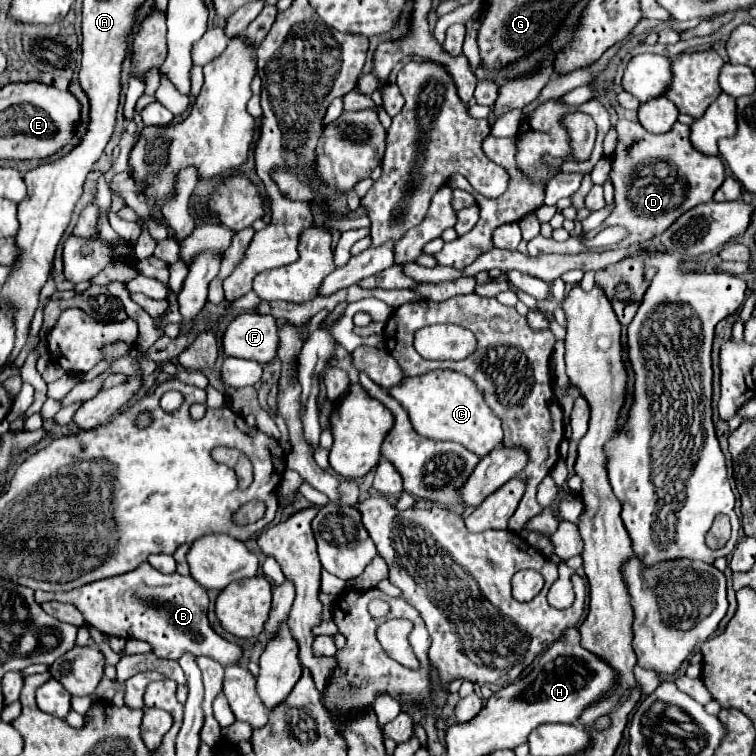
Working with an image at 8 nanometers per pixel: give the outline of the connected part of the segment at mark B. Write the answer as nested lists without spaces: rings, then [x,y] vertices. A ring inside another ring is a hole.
[[[144,564],[138,570],[104,578],[98,582],[90,582],[86,586],[74,588],[70,592],[42,592],[36,590],[36,602],[46,600],[60,600],[74,604],[86,622],[96,626],[106,636],[120,636],[120,638],[134,638],[148,642],[152,652],[158,658],[166,660],[180,660],[184,654],[208,656],[218,660],[220,664],[228,666],[238,662],[240,646],[226,642],[220,638],[208,624],[208,594],[192,576],[170,574],[166,580],[154,572],[150,564]]]

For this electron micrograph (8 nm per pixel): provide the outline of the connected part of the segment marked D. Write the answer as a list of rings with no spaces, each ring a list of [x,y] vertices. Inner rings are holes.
[[[626,118],[618,120],[614,126],[618,132],[616,148],[612,154],[612,172],[610,180],[614,184],[614,210],[610,216],[596,228],[586,234],[586,238],[594,238],[606,226],[620,224],[624,226],[630,236],[620,242],[618,246],[628,246],[636,242],[650,242],[658,238],[664,230],[668,230],[676,218],[680,218],[690,208],[710,202],[712,194],[724,182],[724,164],[718,156],[706,156],[688,140],[690,128],[676,122],[672,130],[666,134],[650,134],[638,122],[630,122]],[[672,166],[674,166],[674,180],[672,180]],[[650,168],[644,182],[638,186],[638,170]]]

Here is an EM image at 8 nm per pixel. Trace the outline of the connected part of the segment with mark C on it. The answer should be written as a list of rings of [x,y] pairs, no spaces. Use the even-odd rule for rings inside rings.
[[[436,370],[414,378],[406,376],[398,386],[390,390],[390,394],[408,412],[410,422],[420,436],[458,442],[464,448],[470,448],[478,456],[486,456],[502,442],[504,434],[500,418],[494,412],[490,412],[478,386],[474,386],[474,382],[464,374],[450,370]]]

